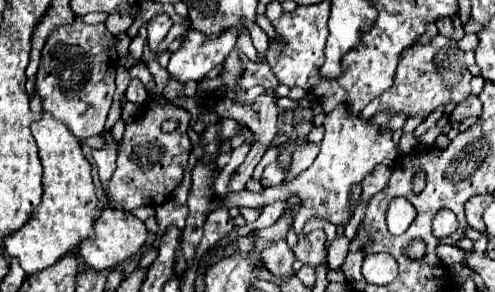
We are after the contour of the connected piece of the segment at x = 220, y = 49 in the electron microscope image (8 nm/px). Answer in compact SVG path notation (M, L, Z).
M228 29L228 33L222 33L218 39L208 39L200 35L200 31L188 31L182 47L172 53L168 71L180 83L188 81L202 81L208 71L222 65L228 53L236 45L236 31Z

